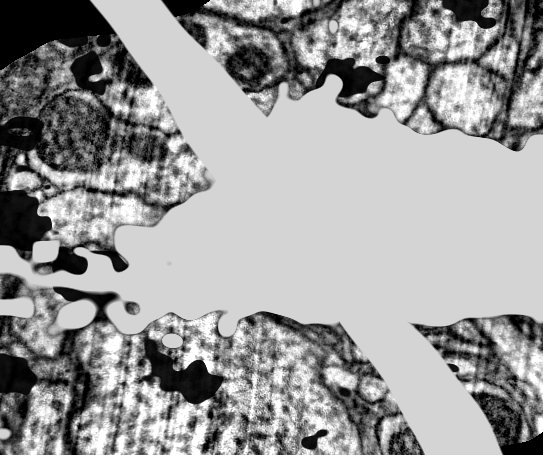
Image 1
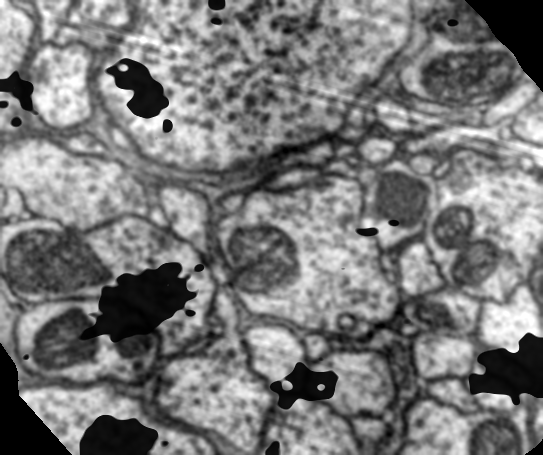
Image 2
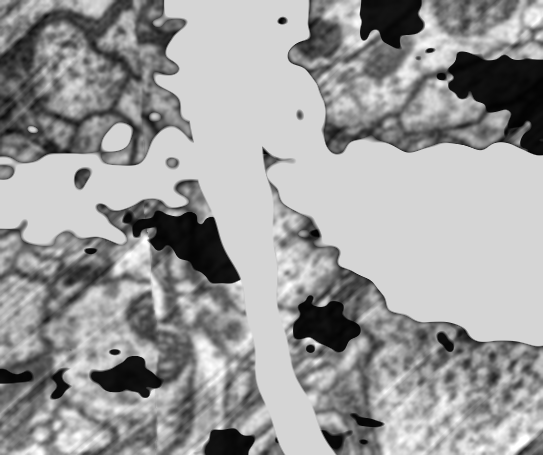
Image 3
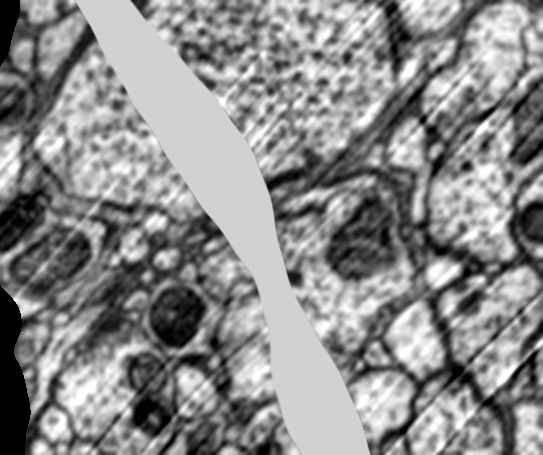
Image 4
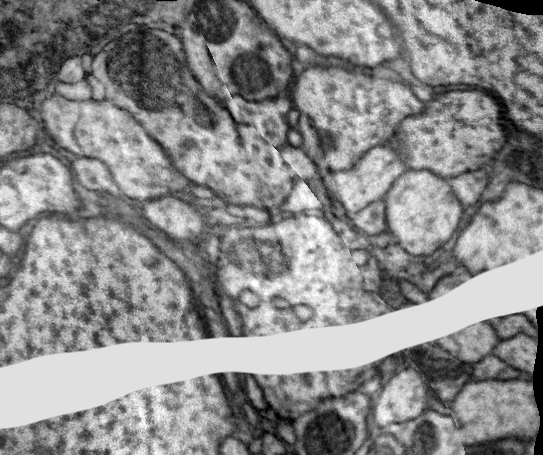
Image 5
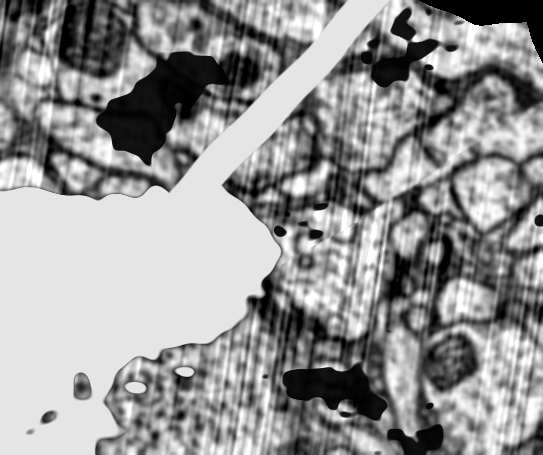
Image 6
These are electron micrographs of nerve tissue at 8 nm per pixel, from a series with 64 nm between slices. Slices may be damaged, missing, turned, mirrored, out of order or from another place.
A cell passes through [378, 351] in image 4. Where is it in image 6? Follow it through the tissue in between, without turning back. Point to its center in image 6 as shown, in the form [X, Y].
[437, 200]

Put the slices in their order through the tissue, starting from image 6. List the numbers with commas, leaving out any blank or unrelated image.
6, 3, 1, 5, 4, 2

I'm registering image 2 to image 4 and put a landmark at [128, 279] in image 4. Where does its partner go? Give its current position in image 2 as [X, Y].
[423, 140]

